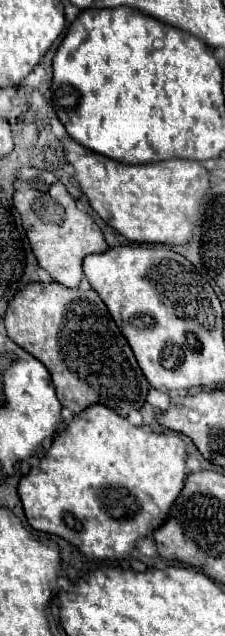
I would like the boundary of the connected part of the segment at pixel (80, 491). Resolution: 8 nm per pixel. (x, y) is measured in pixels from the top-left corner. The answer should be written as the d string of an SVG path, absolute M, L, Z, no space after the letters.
M91 404L91 408L75 414L73 420L53 436L49 450L39 458L39 466L33 466L29 474L19 480L17 490L25 518L35 530L73 542L89 560L121 560L135 548L137 538L153 534L153 528L159 528L167 518L187 478L185 456L185 442L179 434L157 434L149 428L133 426L111 408Z

